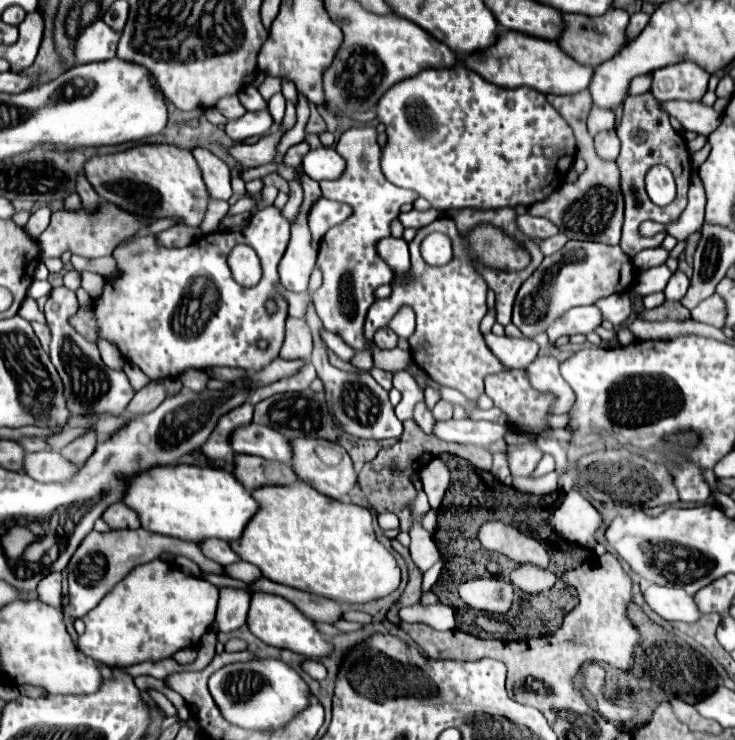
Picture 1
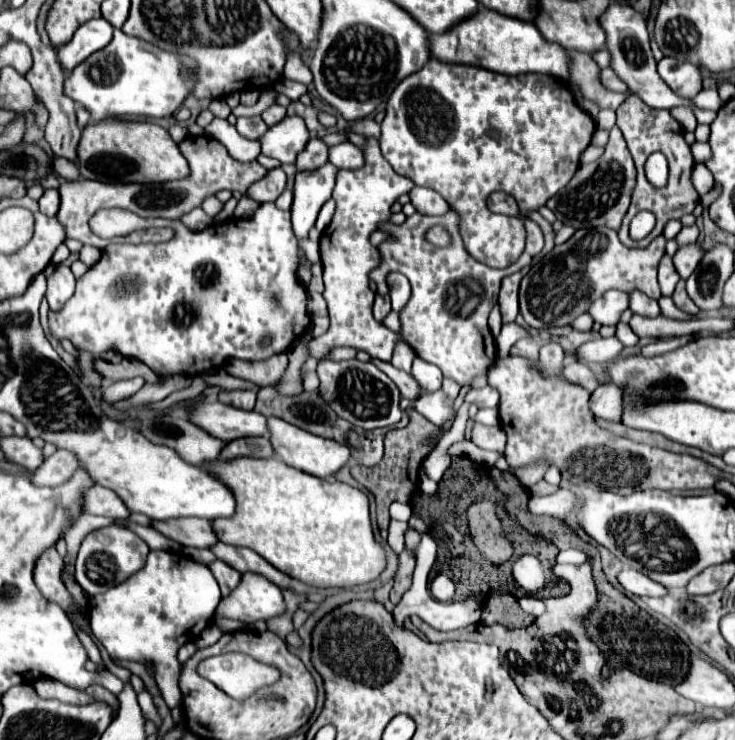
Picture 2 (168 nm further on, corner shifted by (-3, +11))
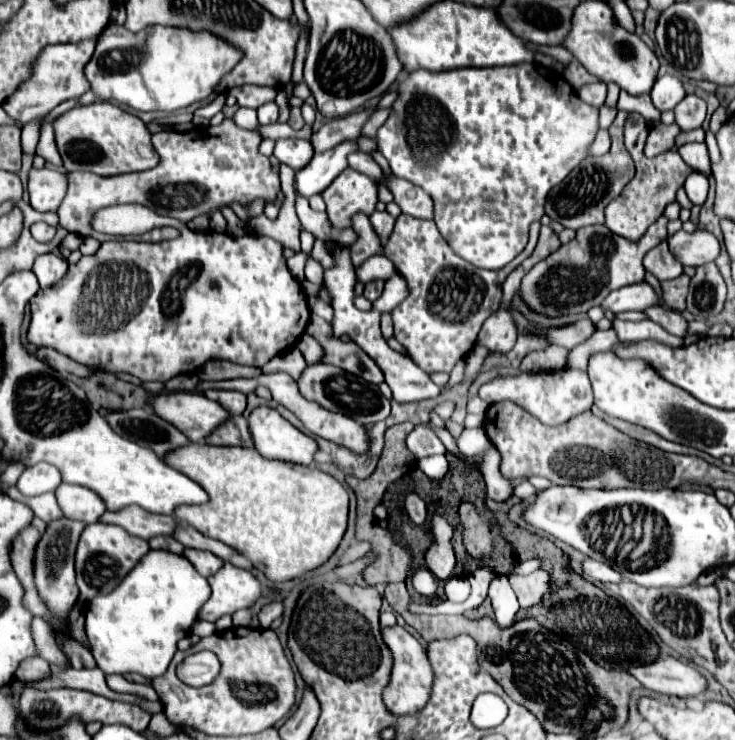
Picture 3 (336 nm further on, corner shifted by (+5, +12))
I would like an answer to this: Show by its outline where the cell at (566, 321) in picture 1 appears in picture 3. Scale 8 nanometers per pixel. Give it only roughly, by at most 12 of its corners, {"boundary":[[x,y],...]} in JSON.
{"boundary":[[649,284],[613,290],[601,308],[617,314],[657,304]]}

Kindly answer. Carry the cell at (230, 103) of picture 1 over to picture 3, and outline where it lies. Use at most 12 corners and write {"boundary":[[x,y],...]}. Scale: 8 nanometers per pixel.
{"boundary":[[239,86],[237,104],[259,108],[275,98],[275,88]]}

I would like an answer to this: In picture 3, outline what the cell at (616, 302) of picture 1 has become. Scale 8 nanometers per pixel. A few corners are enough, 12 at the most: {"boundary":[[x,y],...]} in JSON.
{"boundary":[[665,306],[643,310],[673,336],[685,336],[687,322]]}

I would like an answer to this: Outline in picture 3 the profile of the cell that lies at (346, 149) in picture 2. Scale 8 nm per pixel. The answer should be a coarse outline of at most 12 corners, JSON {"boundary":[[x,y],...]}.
{"boundary":[[351,152],[349,168],[379,182],[381,168],[369,154]]}

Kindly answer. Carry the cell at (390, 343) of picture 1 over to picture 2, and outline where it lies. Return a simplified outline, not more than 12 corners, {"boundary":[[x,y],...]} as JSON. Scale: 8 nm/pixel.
{"boundary":[[375,295],[373,315],[377,321],[391,311],[389,295]]}

